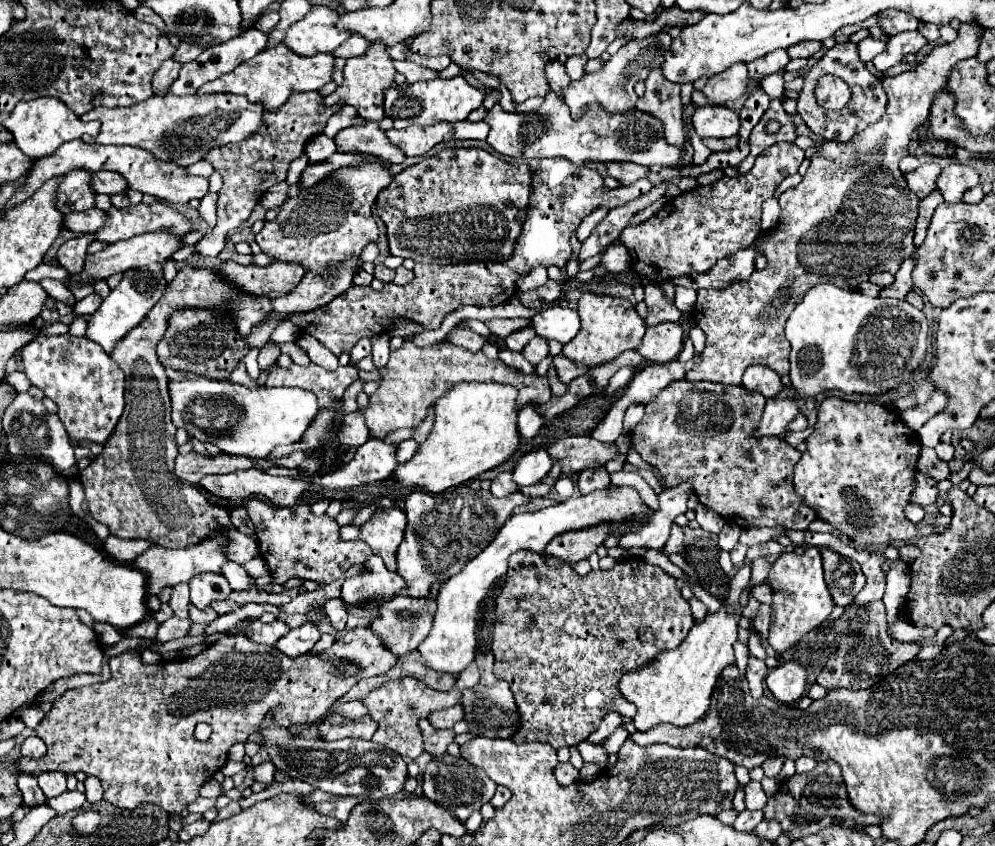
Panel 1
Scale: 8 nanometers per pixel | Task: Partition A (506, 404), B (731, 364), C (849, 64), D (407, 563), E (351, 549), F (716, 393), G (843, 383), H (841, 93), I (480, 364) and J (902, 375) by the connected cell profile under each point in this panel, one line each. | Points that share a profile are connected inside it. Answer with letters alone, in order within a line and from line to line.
A
B
C
D
E
F
G J
H
I

